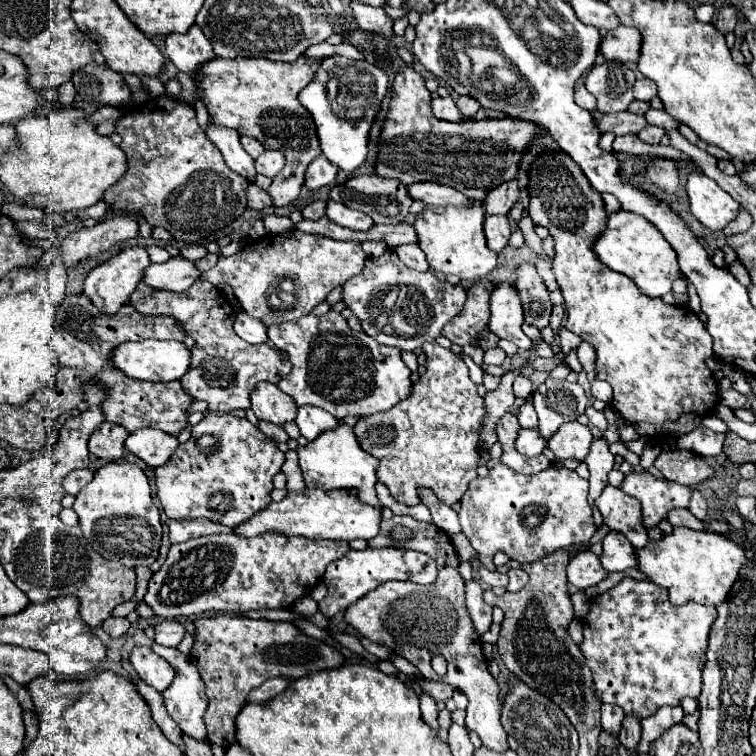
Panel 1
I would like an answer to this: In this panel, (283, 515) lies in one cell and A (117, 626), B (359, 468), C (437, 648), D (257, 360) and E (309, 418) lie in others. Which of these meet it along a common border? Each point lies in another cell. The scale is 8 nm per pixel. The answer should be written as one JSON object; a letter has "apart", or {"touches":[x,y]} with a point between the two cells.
{"A":"apart","B":{"touches":[328,491]},"C":{"touches":[378,531]},"D":"apart","E":"apart"}

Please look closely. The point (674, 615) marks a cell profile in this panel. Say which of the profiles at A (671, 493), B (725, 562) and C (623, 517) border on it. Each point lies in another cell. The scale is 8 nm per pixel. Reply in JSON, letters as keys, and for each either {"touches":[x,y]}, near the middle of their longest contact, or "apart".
{"A":"apart","B":{"touches":[678,604]},"C":"apart"}

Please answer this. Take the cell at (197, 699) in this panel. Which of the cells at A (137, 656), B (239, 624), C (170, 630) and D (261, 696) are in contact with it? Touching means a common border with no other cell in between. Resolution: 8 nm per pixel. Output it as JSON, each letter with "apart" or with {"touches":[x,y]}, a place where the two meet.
{"A":{"touches":[168,664]},"B":{"touches":[205,694]},"C":{"touches":[164,645]},"D":"apart"}

